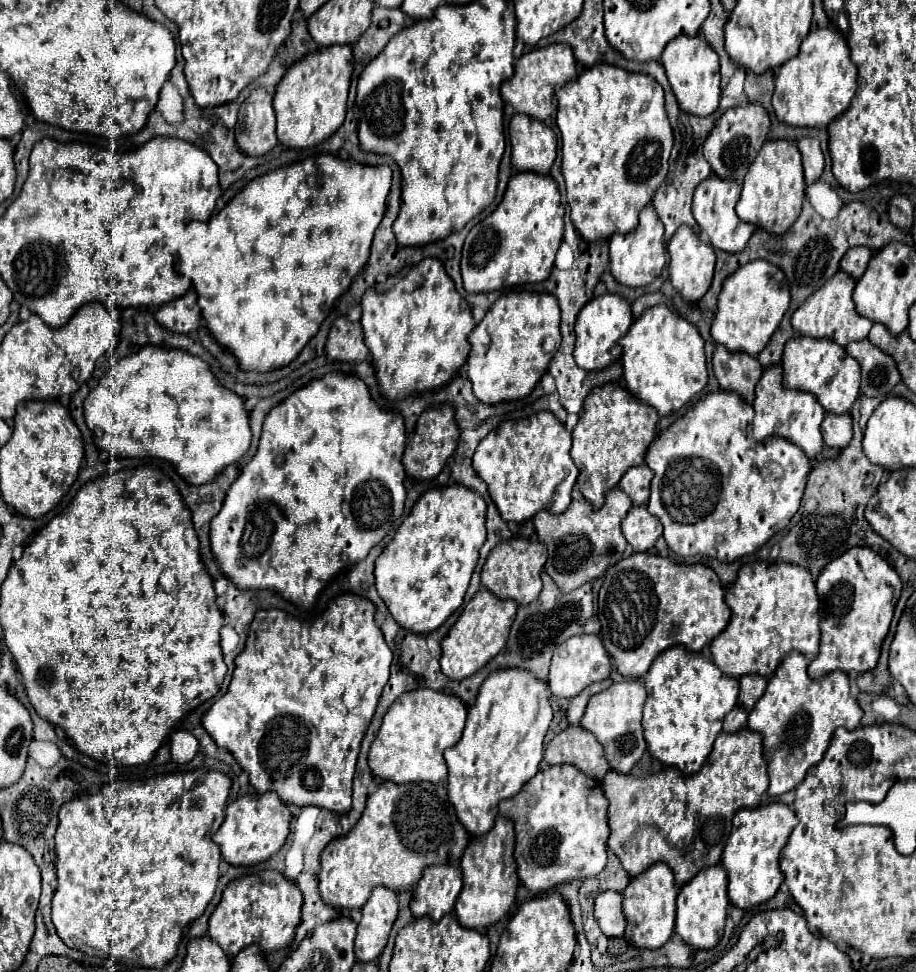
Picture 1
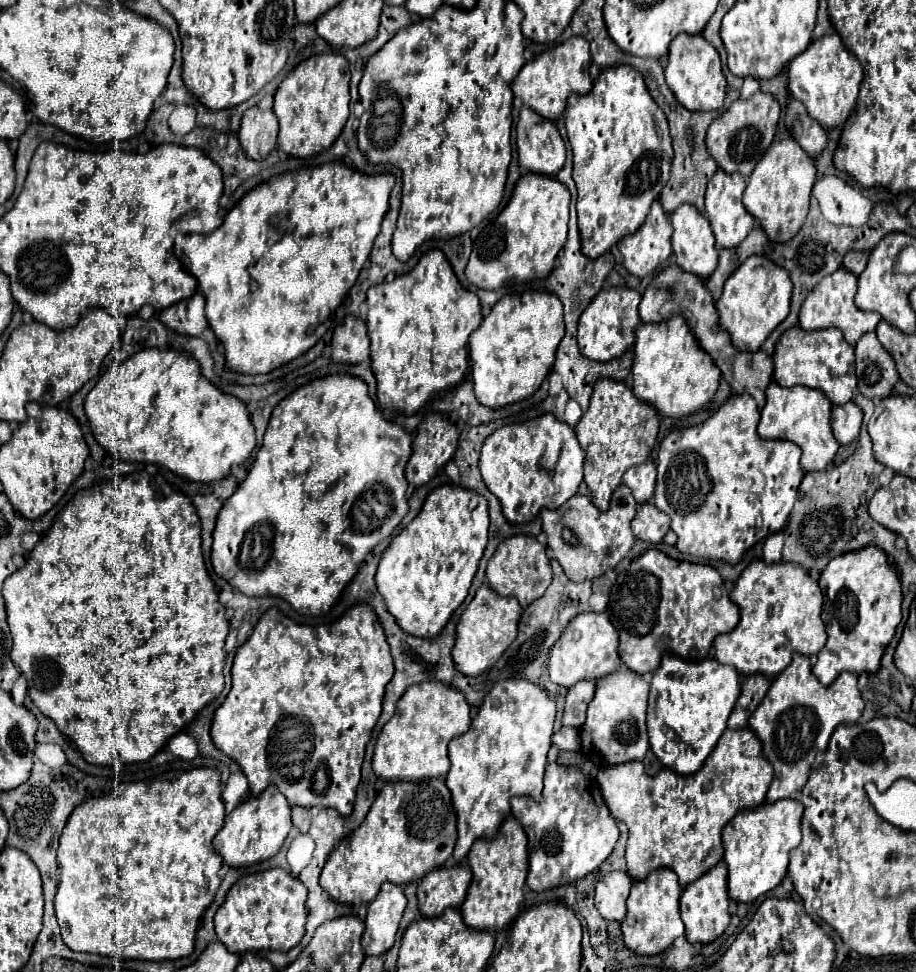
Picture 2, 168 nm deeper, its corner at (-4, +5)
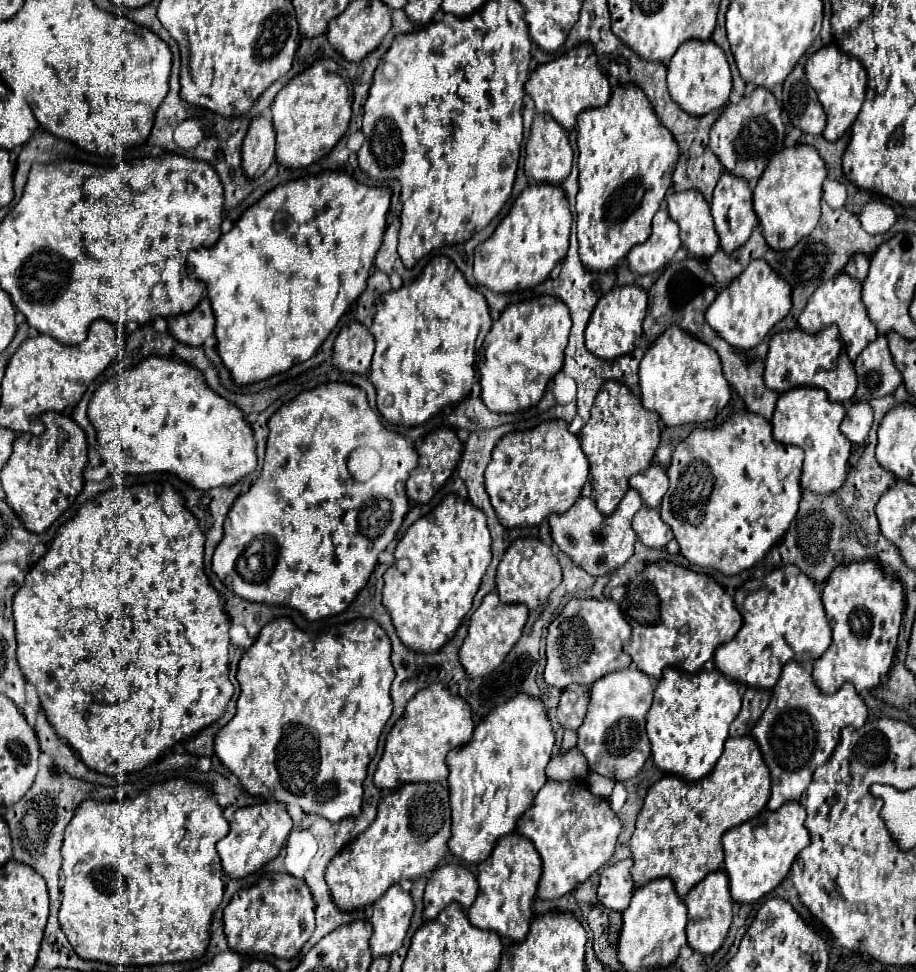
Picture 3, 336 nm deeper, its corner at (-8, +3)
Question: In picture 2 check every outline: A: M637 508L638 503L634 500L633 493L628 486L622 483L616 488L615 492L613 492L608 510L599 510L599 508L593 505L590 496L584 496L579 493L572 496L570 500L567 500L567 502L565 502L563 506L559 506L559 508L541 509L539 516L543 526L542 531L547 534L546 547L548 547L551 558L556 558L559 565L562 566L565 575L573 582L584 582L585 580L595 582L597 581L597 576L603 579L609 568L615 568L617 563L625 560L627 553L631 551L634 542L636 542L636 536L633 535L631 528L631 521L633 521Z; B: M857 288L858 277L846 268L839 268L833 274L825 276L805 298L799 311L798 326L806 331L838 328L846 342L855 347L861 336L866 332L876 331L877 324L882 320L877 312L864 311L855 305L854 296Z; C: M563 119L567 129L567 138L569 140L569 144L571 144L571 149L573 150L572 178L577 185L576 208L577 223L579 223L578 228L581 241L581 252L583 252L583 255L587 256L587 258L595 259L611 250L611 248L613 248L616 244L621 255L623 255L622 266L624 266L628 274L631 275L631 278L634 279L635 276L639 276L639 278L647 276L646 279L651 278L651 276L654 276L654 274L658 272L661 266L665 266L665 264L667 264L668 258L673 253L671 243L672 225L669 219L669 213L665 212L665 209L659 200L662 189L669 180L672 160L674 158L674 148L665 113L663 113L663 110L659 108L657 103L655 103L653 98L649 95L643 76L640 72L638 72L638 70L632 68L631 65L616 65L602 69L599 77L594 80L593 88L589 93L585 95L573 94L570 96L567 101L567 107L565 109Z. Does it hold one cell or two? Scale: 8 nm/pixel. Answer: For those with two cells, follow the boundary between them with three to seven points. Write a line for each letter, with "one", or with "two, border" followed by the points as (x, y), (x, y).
A: one
B: one
C: two, border (658, 199), (651, 204), (642, 224), (632, 233), (625, 235), (616, 244)

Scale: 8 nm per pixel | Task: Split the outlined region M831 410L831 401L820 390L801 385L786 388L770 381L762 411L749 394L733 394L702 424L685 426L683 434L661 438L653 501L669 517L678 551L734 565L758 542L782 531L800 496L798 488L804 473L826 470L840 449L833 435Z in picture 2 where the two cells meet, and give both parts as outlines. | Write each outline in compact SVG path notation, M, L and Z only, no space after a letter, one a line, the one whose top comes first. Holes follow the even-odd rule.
M770 381L766 387L766 404L760 411L757 433L761 438L791 441L801 450L800 466L804 473L826 470L830 467L840 442L833 435L831 426L832 404L820 390L797 385L781 387Z
M733 394L702 424L685 426L683 434L669 434L667 438L661 438L659 456L656 459L657 484L653 501L657 509L669 517L670 529L676 535L676 547L683 555L705 558L708 561L719 560L732 565L738 564L751 547L786 527L788 516L791 515L795 501L800 496L798 488L804 478L804 471L800 466L801 450L791 441L761 438L757 433L758 422L760 422L760 410L754 399L749 394Z

